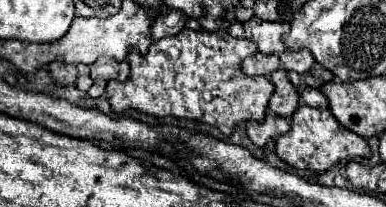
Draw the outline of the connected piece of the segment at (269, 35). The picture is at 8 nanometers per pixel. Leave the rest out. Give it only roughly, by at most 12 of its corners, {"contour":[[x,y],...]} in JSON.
{"contour":[[244,22],[244,38],[262,54],[282,54],[286,22]]}

